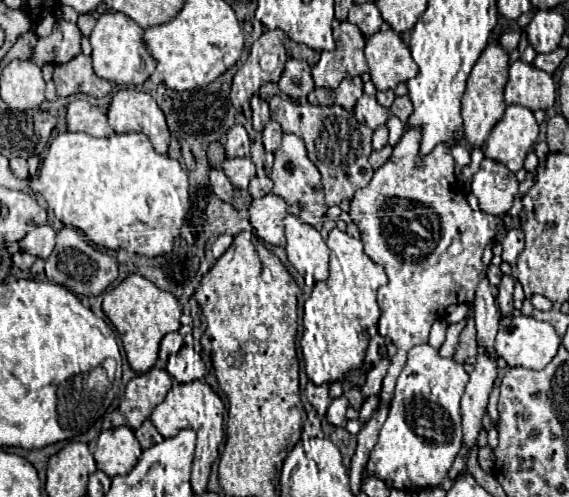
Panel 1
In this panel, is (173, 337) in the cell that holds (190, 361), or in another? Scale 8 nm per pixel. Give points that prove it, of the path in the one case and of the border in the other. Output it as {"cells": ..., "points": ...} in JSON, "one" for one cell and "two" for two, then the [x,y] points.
{"cells":"two","points":[[165,369],[168,358],[170,358],[171,355],[177,354],[187,343]]}

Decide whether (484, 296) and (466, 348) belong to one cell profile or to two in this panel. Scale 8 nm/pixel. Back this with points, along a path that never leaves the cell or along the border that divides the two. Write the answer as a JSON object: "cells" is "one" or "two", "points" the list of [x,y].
{"cells":"two","points":[[473,315],[476,327],[477,345],[479,349]]}

